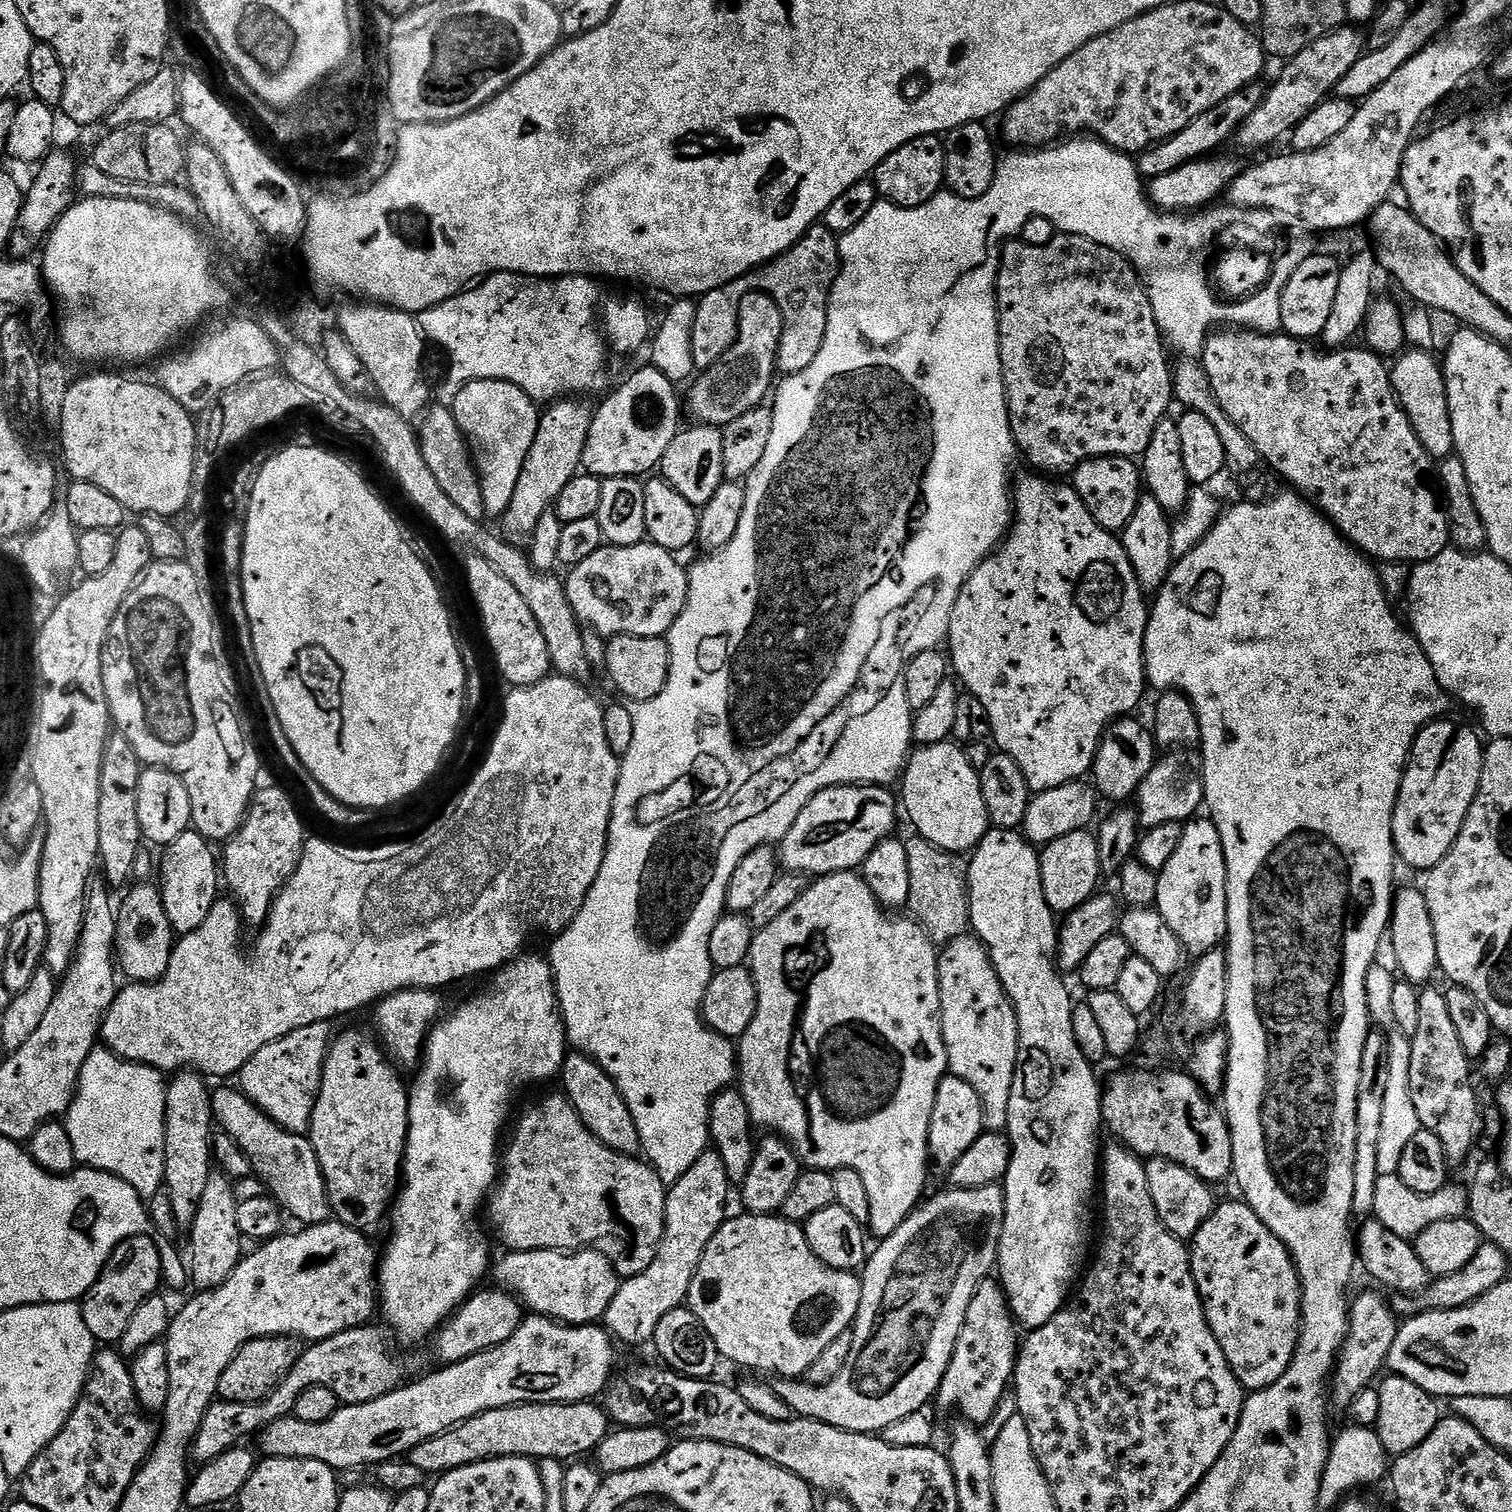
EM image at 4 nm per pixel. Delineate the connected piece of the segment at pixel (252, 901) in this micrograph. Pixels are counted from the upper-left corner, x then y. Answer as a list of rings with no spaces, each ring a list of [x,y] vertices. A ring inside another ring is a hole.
[[[261,787],[252,797],[252,806],[244,818],[244,824],[232,839],[223,845],[224,856],[222,852],[222,880],[226,888],[233,892],[231,895],[234,897],[236,907],[240,909],[245,925],[260,926],[267,921],[277,894],[284,889],[284,885],[288,883],[288,879],[293,876],[300,864],[305,839],[304,824],[300,821],[300,812],[296,809],[295,802],[280,788]]]

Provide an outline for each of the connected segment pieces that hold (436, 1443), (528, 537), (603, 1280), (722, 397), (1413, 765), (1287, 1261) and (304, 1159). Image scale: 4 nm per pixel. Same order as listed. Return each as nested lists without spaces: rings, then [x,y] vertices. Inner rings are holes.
[[[596,1402],[582,1404],[511,1404],[498,1410],[490,1410],[438,1434],[434,1438],[426,1438],[426,1442],[418,1442],[408,1453],[407,1463],[413,1464],[424,1472],[425,1477],[439,1478],[444,1473],[461,1468],[474,1462],[493,1460],[499,1456],[531,1456],[533,1460],[559,1460],[572,1462],[595,1453],[597,1446],[608,1437],[610,1421],[607,1412]]]
[[[561,398],[543,409],[538,434],[534,434],[534,446],[530,446],[530,454],[526,454],[514,498],[498,520],[499,531],[510,544],[531,544],[534,530],[538,530],[538,518],[555,505],[558,494],[562,494],[562,486],[581,471],[580,459],[590,434],[593,409],[578,401],[576,398]]]
[[[534,1250],[509,1251],[504,1255],[508,1256],[502,1257],[500,1265],[494,1268],[494,1276],[496,1272],[496,1280],[500,1283],[497,1285],[511,1292],[529,1313],[548,1316],[562,1324],[594,1324],[603,1321],[622,1283],[620,1273],[604,1252]]]
[[[751,292],[740,307],[740,329],[736,335],[736,341],[730,346],[730,350],[726,350],[726,354],[722,354],[722,358],[718,358],[716,364],[697,375],[700,377],[693,382],[692,389],[688,392],[688,400],[686,396],[686,408],[687,411],[688,408],[692,411],[693,421],[701,424],[723,426],[734,422],[734,418],[742,418],[742,414],[761,407],[767,401],[764,400],[767,396],[769,399],[770,393],[774,388],[772,375],[777,375],[778,372],[776,355],[778,354],[781,338],[782,314],[778,310],[778,306],[766,294]]]
[[[1441,718],[1425,724],[1424,729],[1416,736],[1416,741],[1412,743],[1412,751],[1408,753],[1408,767],[1404,769],[1392,819],[1392,837],[1397,857],[1403,863],[1405,860],[1412,868],[1430,870],[1438,866],[1438,862],[1442,862],[1442,858],[1446,858],[1446,854],[1454,846],[1462,830],[1462,822],[1466,822],[1466,814],[1478,794],[1484,761],[1485,745],[1480,744],[1481,733],[1477,732],[1464,724],[1451,724],[1448,718]]]
[[[1239,1199],[1236,1200],[1228,1200],[1225,1204],[1217,1203],[1213,1207],[1206,1222],[1202,1222],[1202,1226],[1190,1241],[1190,1255],[1192,1257],[1192,1277],[1196,1283],[1198,1294],[1202,1298],[1206,1322],[1210,1326],[1214,1338],[1218,1338],[1218,1346],[1222,1346],[1222,1354],[1226,1354],[1226,1362],[1230,1366],[1230,1370],[1238,1378],[1238,1382],[1243,1388],[1249,1393],[1253,1393],[1261,1392],[1263,1388],[1269,1388],[1271,1384],[1278,1382],[1278,1378],[1282,1378],[1282,1374],[1286,1374],[1286,1370],[1294,1358],[1296,1338],[1300,1330],[1300,1298],[1302,1293],[1300,1275],[1296,1273],[1296,1264],[1288,1252],[1288,1247],[1261,1222],[1258,1214],[1254,1214],[1254,1210],[1249,1204],[1243,1203]]]
[[[235,1087],[215,1089],[212,1092],[212,1115],[219,1131],[228,1135],[244,1151],[251,1164],[251,1171],[255,1173],[264,1185],[267,1195],[271,1196],[289,1217],[293,1216],[304,1226],[324,1224],[330,1219],[328,1206],[328,1191],[322,1170],[318,1166],[318,1154],[314,1154],[314,1146],[307,1135],[298,1132],[288,1132],[278,1122],[274,1121]]]

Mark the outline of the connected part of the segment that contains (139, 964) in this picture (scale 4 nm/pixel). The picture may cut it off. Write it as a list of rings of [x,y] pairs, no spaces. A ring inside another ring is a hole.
[[[140,882],[137,888],[127,889],[128,897],[119,901],[116,913],[116,958],[121,973],[128,975],[129,981],[138,984],[150,984],[154,980],[160,980],[168,973],[168,963],[172,957],[174,933],[170,922],[166,918],[166,906],[162,906],[159,887],[152,882]]]

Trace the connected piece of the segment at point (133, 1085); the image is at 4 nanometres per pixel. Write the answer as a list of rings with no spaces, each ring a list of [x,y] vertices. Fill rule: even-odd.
[[[106,1046],[93,1048],[90,1058],[86,1058],[86,1066],[82,1066],[76,1097],[62,1117],[66,1134],[70,1134],[70,1143],[74,1146],[77,1165],[114,1174],[122,1178],[122,1182],[130,1182],[130,1186],[134,1186],[134,1190],[138,1190],[138,1194],[145,1198],[161,1192],[164,1188],[166,1158],[164,1115],[167,1093],[165,1073],[148,1064],[136,1064],[133,1060],[124,1060]]]

